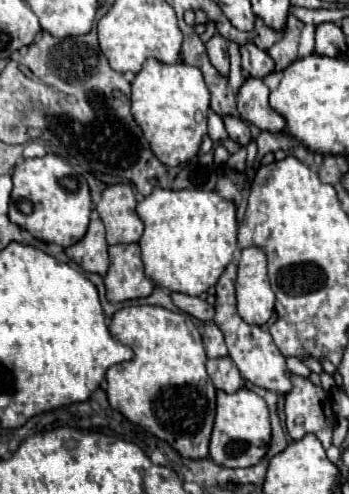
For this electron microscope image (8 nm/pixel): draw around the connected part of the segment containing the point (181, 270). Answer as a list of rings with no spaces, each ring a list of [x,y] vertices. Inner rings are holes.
[[[155,188],[137,204],[145,226],[139,240],[145,274],[153,284],[171,292],[199,296],[217,284],[237,248],[235,204],[217,192]]]

